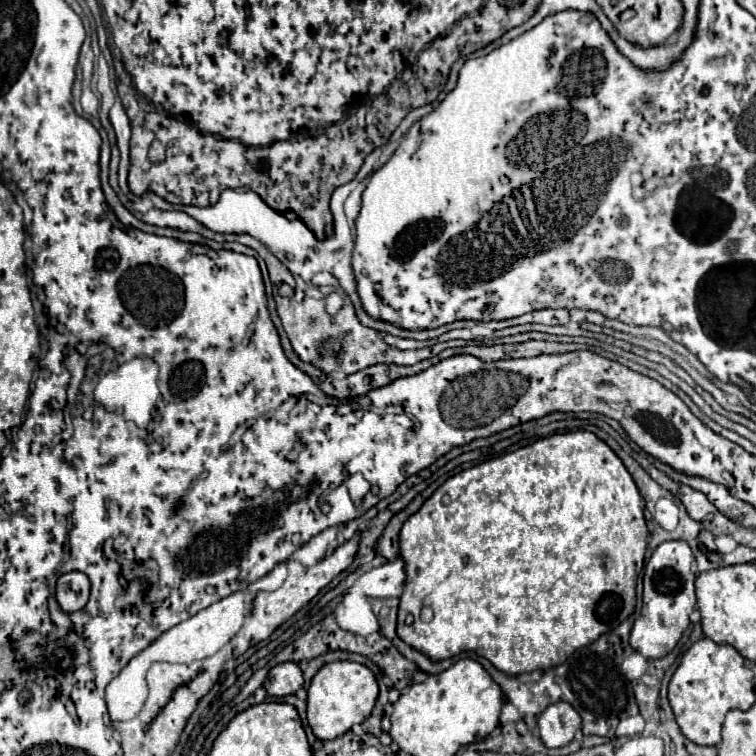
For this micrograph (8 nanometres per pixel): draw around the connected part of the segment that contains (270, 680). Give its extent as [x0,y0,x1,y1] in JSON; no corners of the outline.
[263,662,303,696]

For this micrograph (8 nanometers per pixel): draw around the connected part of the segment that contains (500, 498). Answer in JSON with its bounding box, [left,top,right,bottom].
[397,430,647,676]

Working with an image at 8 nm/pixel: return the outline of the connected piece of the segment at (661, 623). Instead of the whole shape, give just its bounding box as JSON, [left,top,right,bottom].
[629,540,695,660]

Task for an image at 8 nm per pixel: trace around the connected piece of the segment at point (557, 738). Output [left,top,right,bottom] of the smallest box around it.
[537,702,581,748]

